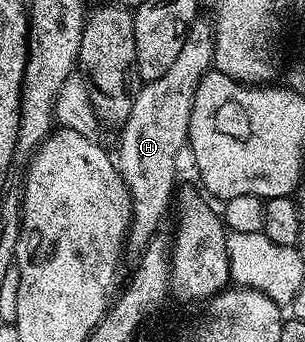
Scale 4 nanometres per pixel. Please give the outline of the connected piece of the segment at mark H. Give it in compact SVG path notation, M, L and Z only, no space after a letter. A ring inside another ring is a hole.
M198 19L190 27L186 35L186 43L182 43L182 51L176 58L175 63L162 75L162 79L141 84L138 91L138 99L134 99L134 107L130 111L130 119L119 126L120 133L120 157L118 153L118 168L120 178L128 184L130 199L132 200L132 226L128 229L127 244L143 247L150 243L150 239L161 232L160 220L169 216L170 206L177 192L176 185L176 160L180 152L185 152L188 144L188 128L190 127L190 111L194 107L194 91L198 87L200 78L208 74L208 70L214 65L214 39L216 31L211 20Z

